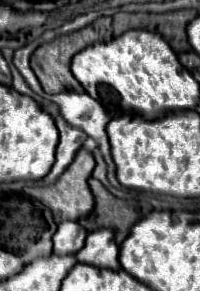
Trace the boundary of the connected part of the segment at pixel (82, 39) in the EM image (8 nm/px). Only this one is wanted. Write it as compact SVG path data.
M91 24L73 34L57 36L49 44L41 44L33 52L31 66L45 94L59 94L65 90L83 92L77 78L71 74L71 56L105 38L109 38L109 30L101 30L97 24Z

